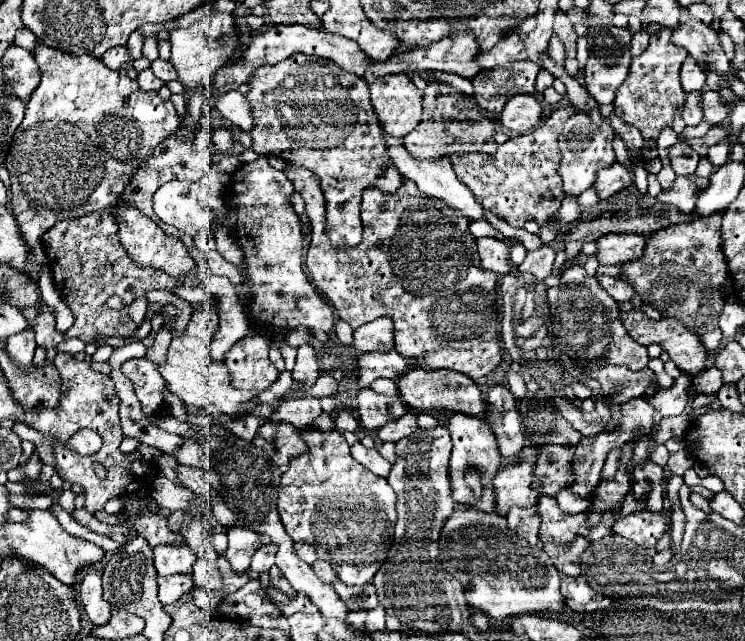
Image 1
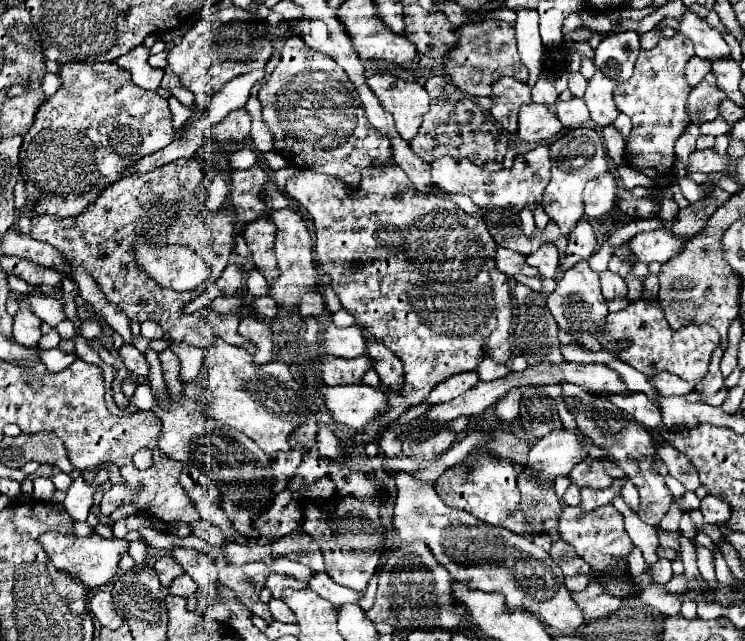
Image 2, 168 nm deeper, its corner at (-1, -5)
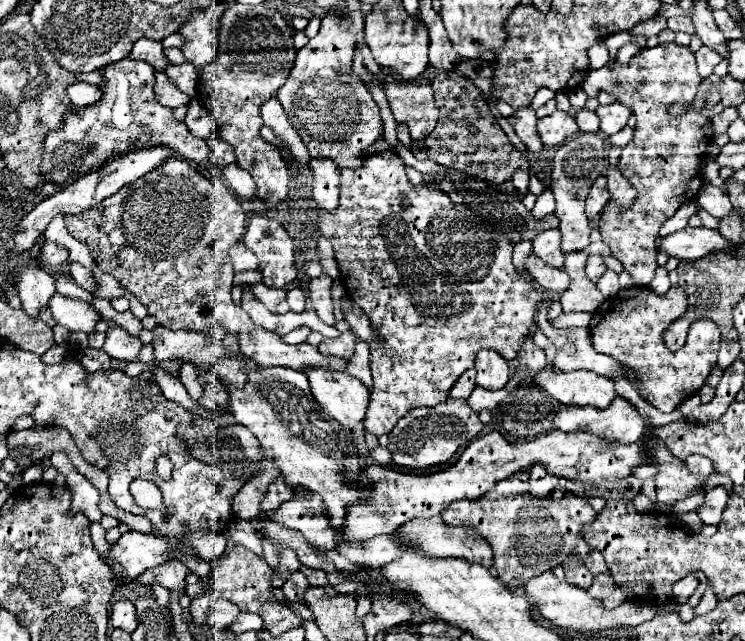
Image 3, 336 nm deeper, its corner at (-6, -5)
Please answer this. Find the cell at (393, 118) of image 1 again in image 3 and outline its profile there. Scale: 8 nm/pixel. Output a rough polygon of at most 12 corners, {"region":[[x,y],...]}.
{"region":[[386,85],[394,119],[412,141],[434,131],[438,107],[428,85]]}

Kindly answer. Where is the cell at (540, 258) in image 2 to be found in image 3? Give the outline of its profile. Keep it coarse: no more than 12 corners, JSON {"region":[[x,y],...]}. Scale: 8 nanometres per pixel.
{"region":[[560,231],[536,235],[534,255],[552,267],[564,265]]}

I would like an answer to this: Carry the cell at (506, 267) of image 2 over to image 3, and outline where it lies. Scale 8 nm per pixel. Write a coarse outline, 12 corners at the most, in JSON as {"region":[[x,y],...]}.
{"region":[[526,259],[526,271],[542,289],[562,295],[570,285],[564,269]]}

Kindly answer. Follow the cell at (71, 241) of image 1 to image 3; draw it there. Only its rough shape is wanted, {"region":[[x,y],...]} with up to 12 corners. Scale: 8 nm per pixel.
{"region":[[186,159],[66,215],[172,331],[240,337],[262,367],[346,369],[232,303],[232,189]]}

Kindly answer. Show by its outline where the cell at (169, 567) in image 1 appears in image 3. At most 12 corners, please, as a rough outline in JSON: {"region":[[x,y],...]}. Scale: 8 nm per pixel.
{"region":[[180,561],[154,569],[154,583],[168,591],[184,589],[186,565]]}

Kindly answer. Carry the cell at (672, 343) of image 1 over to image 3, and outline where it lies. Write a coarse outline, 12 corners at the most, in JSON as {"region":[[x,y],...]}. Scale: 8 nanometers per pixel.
{"region":[[680,285],[628,287],[592,313],[594,349],[640,377],[640,397],[674,411],[718,361],[720,327],[694,321]]}

